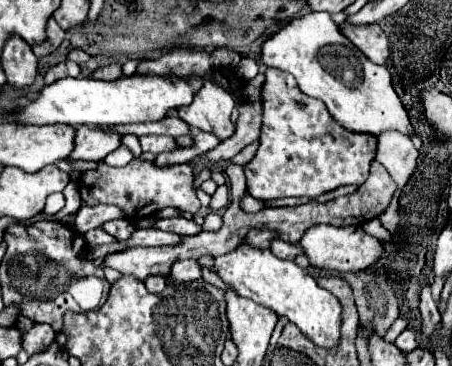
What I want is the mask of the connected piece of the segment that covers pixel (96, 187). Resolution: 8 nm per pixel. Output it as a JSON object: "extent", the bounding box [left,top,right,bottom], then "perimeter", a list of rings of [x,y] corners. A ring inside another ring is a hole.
{"extent":[80,159,200,219],"perimeter":[[[132,159],[126,167],[110,167],[104,161],[98,163],[96,169],[84,171],[80,175],[80,197],[84,205],[116,205],[124,211],[126,219],[142,219],[150,217],[160,209],[178,207],[196,215],[200,211],[200,201],[192,189],[194,181],[194,165],[196,163],[182,163],[182,165],[166,165],[158,167],[150,161]]]}

